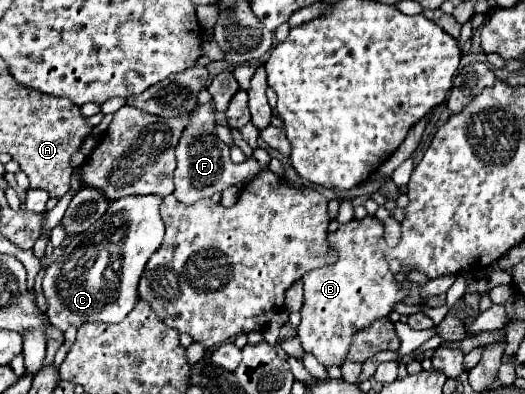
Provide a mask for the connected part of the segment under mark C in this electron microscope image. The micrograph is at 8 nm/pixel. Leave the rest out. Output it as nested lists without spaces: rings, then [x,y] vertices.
[[[157,195],[111,201],[107,213],[89,231],[79,233],[65,249],[65,255],[45,269],[43,291],[49,303],[47,317],[53,327],[65,333],[69,327],[89,321],[119,323],[131,313],[139,299],[139,277],[165,233],[159,205],[161,197]]]

